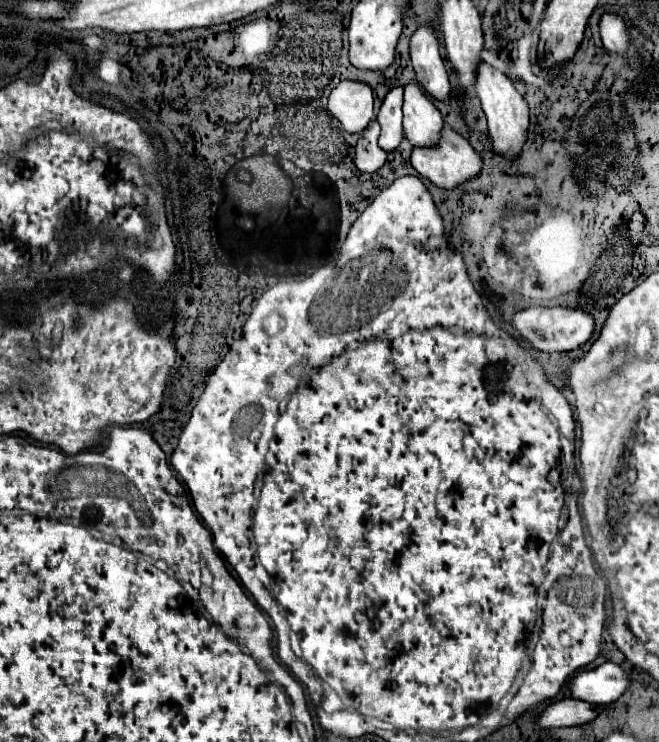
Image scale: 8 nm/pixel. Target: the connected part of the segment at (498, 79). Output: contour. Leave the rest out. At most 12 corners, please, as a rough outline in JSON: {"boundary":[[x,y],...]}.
{"boundary":[[480,62],[474,90],[496,152],[526,142],[528,104],[512,80]]}

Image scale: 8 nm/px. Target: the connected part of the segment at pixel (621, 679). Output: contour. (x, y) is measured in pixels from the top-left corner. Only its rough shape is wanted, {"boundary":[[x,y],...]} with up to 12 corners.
{"boundary":[[612,662],[580,672],[574,698],[612,704],[628,688],[626,672]]}

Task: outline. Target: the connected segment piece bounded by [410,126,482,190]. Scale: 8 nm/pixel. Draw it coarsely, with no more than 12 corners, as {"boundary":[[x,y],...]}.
{"boundary":[[444,126],[434,148],[414,148],[410,164],[452,190],[482,172],[466,138]]}

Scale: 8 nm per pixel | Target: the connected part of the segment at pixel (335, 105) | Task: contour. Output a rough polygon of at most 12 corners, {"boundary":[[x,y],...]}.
{"boundary":[[340,82],[328,96],[328,114],[348,134],[372,120],[372,88]]}

